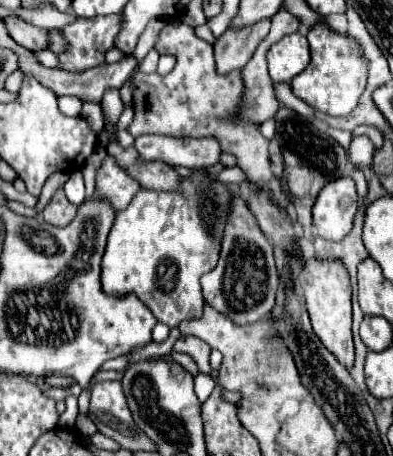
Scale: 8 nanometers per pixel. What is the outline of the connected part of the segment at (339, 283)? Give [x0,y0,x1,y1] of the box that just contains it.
[297,259,355,369]

